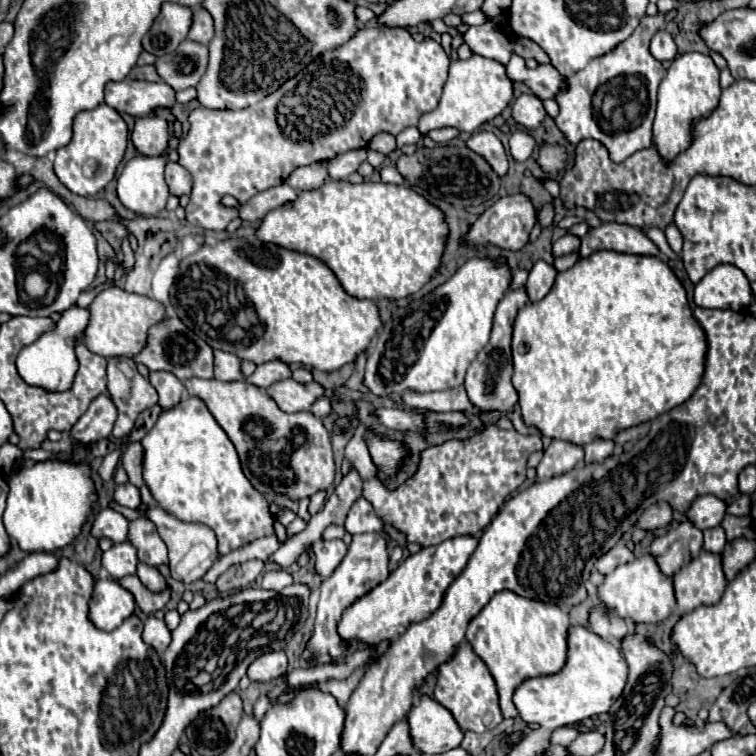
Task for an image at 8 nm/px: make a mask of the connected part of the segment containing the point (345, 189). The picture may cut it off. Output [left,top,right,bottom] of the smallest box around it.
[256,181,448,301]

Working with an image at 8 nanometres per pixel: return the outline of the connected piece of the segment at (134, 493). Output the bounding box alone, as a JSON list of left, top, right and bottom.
[114,483,142,509]

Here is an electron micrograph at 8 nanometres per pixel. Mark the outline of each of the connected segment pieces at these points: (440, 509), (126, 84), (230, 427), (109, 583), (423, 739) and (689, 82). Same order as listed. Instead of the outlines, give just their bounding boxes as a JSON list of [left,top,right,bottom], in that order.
[[364,425,542,547],[106,77,176,117],[184,379,334,501],[90,579,136,631],[408,695,464,753],[654,53,720,163]]

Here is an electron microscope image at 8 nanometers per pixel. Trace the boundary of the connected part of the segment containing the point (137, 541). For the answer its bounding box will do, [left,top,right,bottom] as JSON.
[128,517,168,565]

